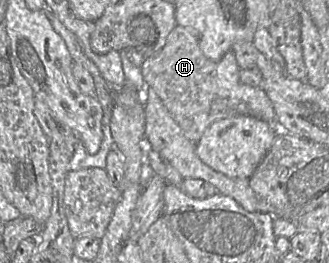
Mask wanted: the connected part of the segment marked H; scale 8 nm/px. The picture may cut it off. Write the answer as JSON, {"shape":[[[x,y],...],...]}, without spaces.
{"shape":[[[178,25],[168,35],[163,48],[151,57],[145,58],[141,65],[145,85],[156,93],[186,138],[194,143],[199,141],[204,131],[213,122],[237,115],[256,117],[274,128],[276,114],[271,100],[261,87],[241,83],[240,70],[241,68],[231,51],[220,60],[212,61],[203,54],[194,34]]]}

